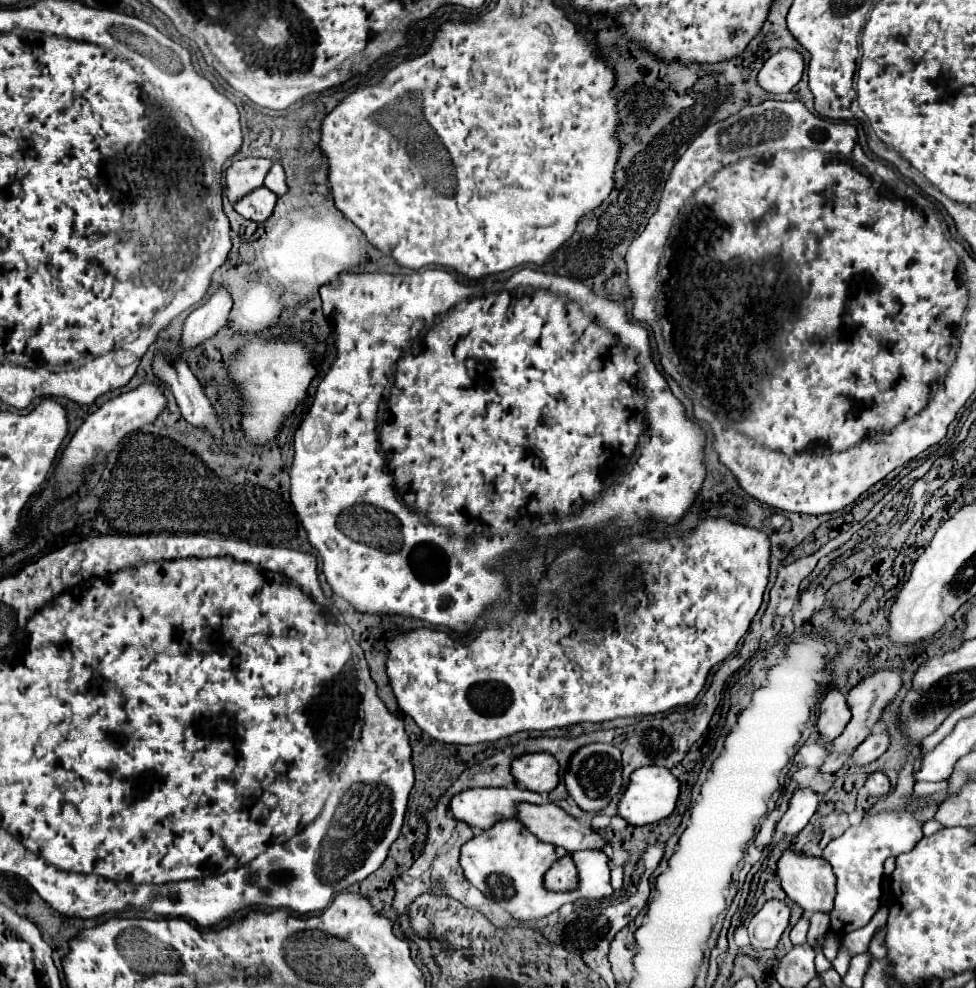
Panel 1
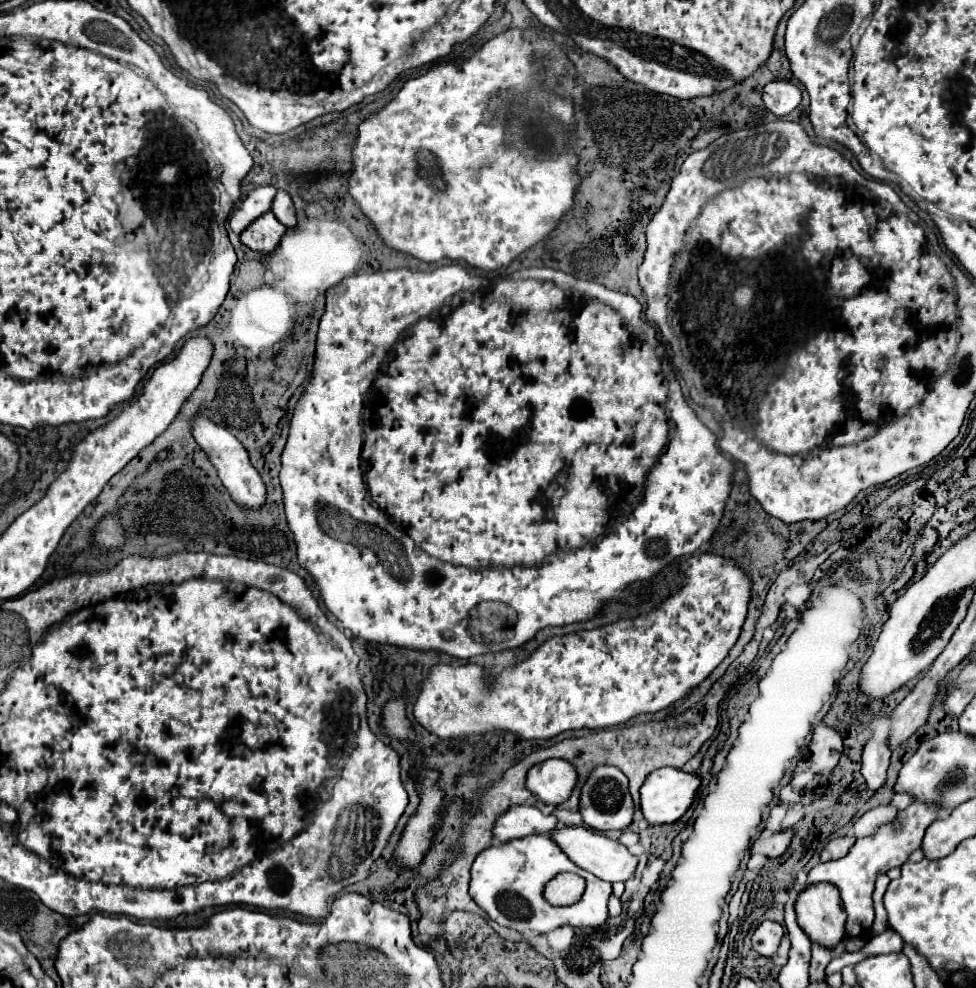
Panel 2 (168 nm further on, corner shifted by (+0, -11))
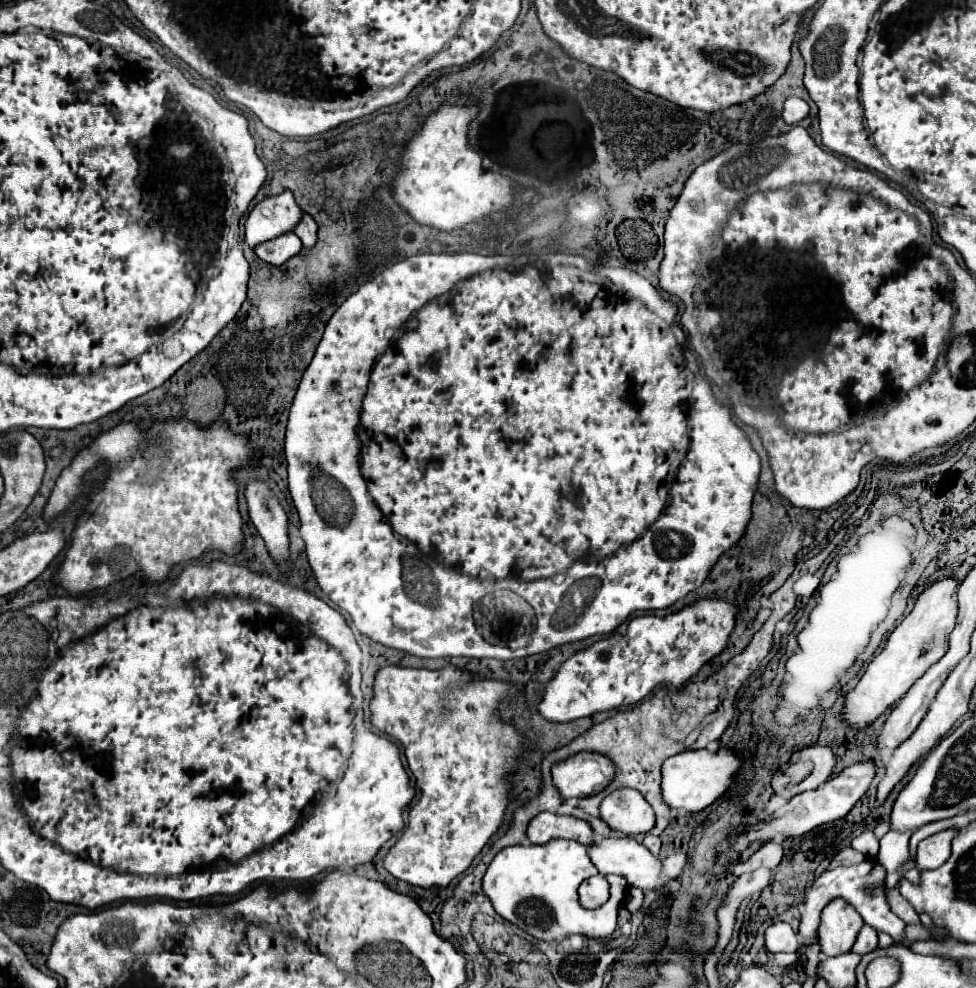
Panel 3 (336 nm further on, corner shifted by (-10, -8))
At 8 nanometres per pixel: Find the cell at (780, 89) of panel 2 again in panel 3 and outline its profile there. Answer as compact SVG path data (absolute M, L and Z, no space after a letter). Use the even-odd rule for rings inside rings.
M788 98L788 100L784 102L782 118L784 118L786 124L794 126L794 124L798 124L800 120L804 120L804 118L808 116L808 112L810 112L810 108L808 108L808 104L806 104L802 98Z

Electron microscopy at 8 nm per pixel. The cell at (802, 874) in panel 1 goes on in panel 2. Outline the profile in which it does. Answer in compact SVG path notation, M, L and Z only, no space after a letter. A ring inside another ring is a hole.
M810 883L802 889L794 903L798 925L810 941L832 949L844 937L844 909L840 891L832 883Z

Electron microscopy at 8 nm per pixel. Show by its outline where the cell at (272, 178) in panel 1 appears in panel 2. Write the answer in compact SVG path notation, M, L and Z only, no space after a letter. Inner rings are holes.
M278 189L276 199L272 203L272 211L276 215L276 219L286 225L286 227L294 227L296 225L296 215L294 215L294 203L290 199L290 195L282 189Z

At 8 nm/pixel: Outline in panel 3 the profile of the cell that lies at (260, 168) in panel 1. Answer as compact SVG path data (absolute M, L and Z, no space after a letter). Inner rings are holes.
M290 192L272 196L272 198L264 198L248 214L246 244L250 248L254 248L262 242L288 234L296 228L296 224L300 220L302 220L302 210L298 208L298 204L290 196Z

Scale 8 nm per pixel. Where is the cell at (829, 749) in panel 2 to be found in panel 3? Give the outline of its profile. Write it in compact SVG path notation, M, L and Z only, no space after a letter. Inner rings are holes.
M808 746L808 748L800 750L798 756L802 762L810 762L812 768L810 768L810 774L802 782L794 784L790 796L806 792L806 790L816 790L820 784L824 784L828 780L828 776L832 774L832 768L836 764L836 756L828 746Z

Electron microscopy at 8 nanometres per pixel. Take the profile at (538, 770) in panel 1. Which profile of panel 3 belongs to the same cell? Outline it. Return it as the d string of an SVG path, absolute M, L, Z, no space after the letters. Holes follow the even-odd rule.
M578 752L552 768L554 784L566 800L598 794L614 780L614 776L614 762L600 752Z

